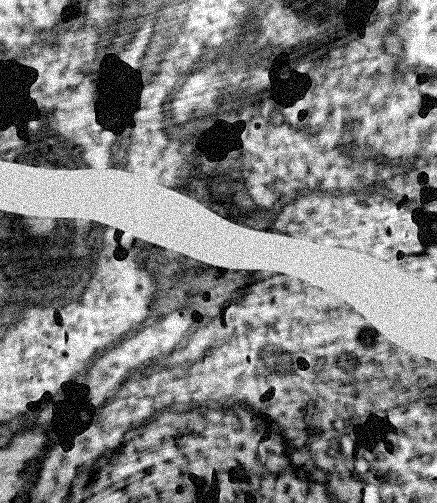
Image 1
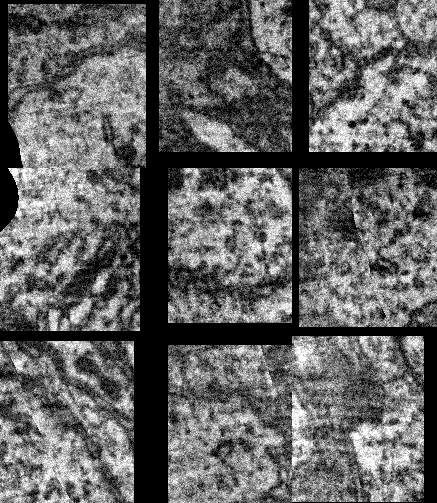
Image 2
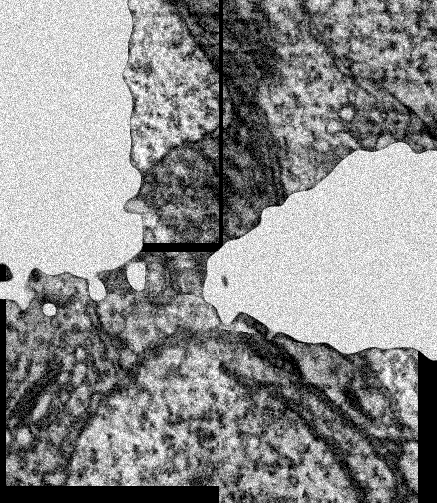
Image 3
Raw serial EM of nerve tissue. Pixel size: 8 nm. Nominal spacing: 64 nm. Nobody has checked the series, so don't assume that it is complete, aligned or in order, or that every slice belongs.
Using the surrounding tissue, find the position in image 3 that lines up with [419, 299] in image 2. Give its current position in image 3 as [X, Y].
[163, 139]

